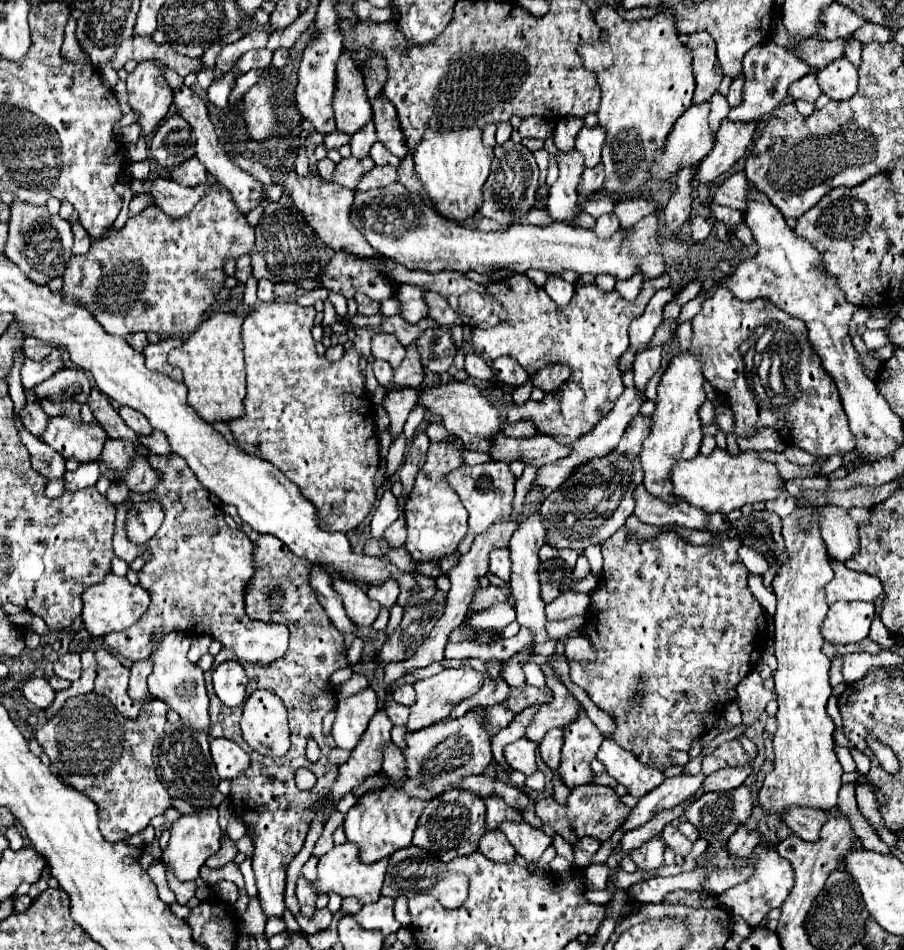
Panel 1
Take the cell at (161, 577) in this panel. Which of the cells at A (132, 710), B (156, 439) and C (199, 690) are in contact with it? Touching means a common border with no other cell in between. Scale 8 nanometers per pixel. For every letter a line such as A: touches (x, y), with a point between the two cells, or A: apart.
A: touches (116, 654)
B: touches (159, 454)
C: touches (174, 629)

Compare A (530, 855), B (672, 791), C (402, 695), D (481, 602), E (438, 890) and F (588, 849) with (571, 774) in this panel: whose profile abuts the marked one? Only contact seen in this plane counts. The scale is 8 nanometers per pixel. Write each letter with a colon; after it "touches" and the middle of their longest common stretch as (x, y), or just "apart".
A: apart
B: apart
C: apart
D: apart
E: apart
F: apart

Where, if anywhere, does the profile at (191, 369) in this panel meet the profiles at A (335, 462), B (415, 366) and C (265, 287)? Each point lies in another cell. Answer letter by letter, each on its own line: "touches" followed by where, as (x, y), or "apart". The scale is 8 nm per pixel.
A: touches (245, 370)
B: apart
C: apart

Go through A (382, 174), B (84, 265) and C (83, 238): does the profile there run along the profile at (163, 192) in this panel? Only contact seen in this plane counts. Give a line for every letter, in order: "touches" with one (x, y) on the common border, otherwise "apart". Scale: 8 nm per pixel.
A: apart
B: touches (180, 216)
C: apart

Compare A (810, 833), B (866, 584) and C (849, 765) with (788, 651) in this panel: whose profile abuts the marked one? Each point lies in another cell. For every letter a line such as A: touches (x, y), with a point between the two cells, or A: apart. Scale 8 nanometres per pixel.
A: touches (803, 806)
B: touches (829, 581)
C: touches (837, 759)

